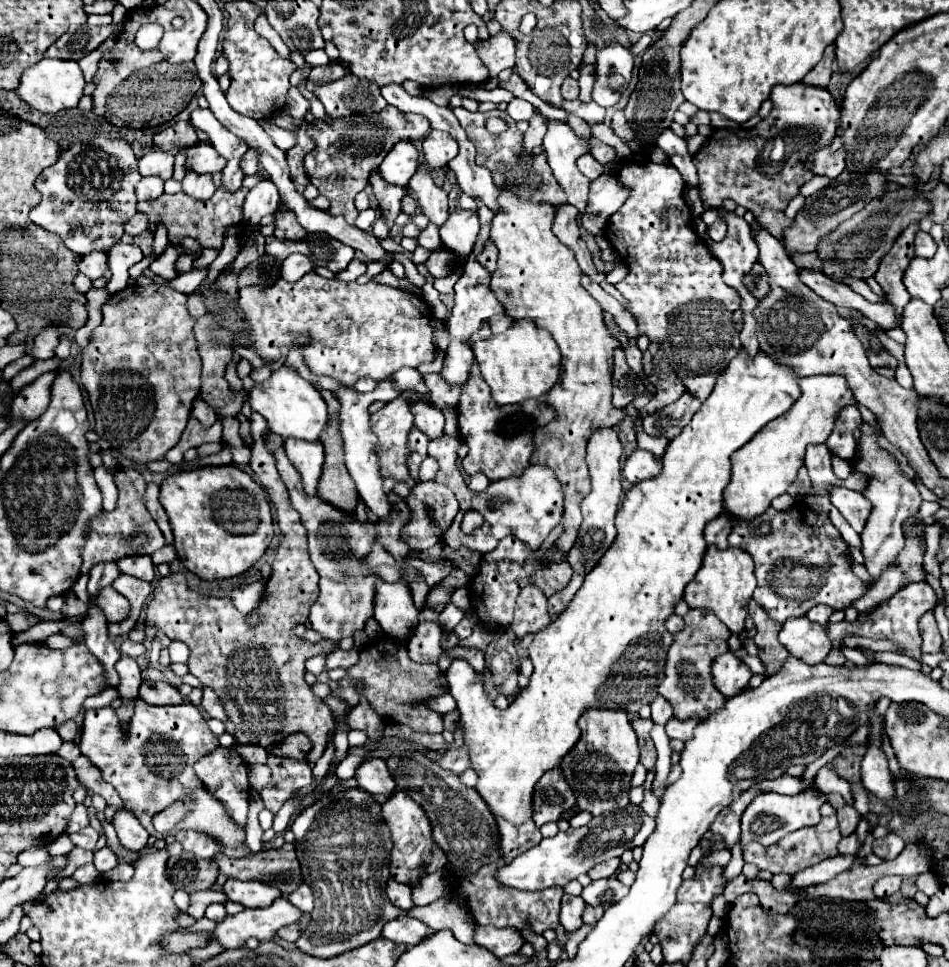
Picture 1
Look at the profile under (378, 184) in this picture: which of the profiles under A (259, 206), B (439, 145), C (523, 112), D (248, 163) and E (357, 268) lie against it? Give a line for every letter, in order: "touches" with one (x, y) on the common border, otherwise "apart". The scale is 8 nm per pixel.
A: apart
B: apart
C: apart
D: apart
E: apart

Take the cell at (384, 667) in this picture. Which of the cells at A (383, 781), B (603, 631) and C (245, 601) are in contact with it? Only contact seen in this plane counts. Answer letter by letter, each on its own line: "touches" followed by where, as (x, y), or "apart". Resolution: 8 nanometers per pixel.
A: apart
B: touches (446, 682)
C: apart

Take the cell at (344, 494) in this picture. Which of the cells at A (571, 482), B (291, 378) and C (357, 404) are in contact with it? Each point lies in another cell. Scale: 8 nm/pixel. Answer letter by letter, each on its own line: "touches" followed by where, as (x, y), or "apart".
A: apart
B: touches (327, 410)
C: touches (343, 446)

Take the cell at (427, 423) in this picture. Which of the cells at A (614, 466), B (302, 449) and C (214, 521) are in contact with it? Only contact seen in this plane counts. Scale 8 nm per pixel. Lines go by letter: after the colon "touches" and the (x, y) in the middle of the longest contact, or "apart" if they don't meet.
A: apart
B: apart
C: apart

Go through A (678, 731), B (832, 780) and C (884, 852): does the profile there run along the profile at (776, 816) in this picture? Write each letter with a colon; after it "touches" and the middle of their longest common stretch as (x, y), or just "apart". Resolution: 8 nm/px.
A: apart
B: touches (819, 790)
C: apart

